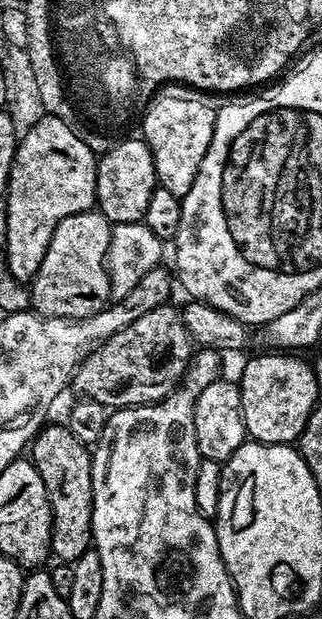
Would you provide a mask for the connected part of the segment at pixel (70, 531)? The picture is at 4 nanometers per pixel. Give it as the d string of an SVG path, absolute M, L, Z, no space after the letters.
M65 425L44 426L29 444L31 463L41 473L51 506L51 555L56 560L72 564L92 546L93 477L88 444L77 441Z

